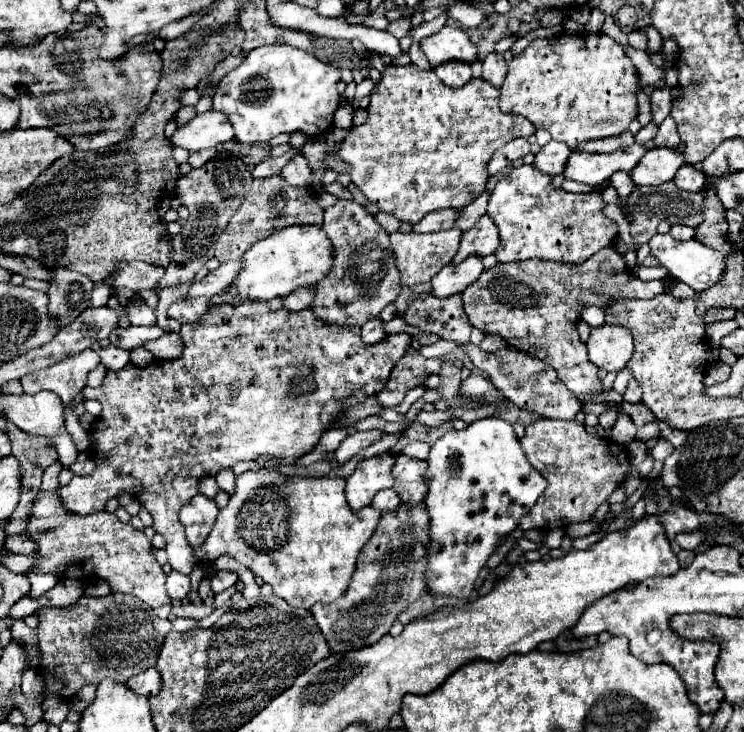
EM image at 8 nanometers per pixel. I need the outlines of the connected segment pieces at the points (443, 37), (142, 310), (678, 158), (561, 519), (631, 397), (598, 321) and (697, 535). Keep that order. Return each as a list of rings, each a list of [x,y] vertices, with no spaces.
[[[443,26],[437,34],[423,38],[419,42],[419,48],[423,50],[433,68],[449,60],[461,60],[461,62],[477,60],[475,44],[461,28],[453,26]]]
[[[133,296],[133,300],[129,300],[129,304],[125,306],[129,322],[135,324],[145,324],[145,326],[153,326],[155,324],[155,310],[139,296]]]
[[[653,148],[653,150],[645,152],[645,156],[637,162],[637,166],[629,172],[629,176],[635,184],[659,186],[667,180],[673,180],[675,172],[683,164],[685,164],[685,160],[679,150]]]
[[[541,418],[525,428],[525,436],[519,440],[529,464],[541,472],[547,480],[545,492],[539,496],[537,504],[519,520],[519,530],[539,528],[545,532],[565,530],[567,524],[587,522],[599,504],[603,504],[609,494],[627,478],[631,468],[625,446],[591,436],[583,424],[575,420],[549,420]]]
[[[629,380],[629,386],[627,386],[627,392],[623,394],[625,402],[641,402],[641,386],[637,380]]]
[[[583,306],[581,308],[581,320],[589,326],[603,326],[605,324],[605,308],[599,306]]]
[[[699,530],[699,532],[691,532],[691,534],[679,534],[677,536],[677,544],[681,546],[681,548],[689,548],[689,550],[693,550],[693,548],[697,548],[703,540],[705,540],[705,536],[707,536],[707,532],[703,532],[703,530]]]

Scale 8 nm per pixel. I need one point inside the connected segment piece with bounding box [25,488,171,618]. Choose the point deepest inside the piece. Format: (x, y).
(96, 546)

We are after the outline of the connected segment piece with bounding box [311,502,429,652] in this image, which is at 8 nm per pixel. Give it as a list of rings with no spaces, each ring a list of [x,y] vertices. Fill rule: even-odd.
[[[425,502],[415,504],[413,508],[399,504],[397,510],[381,514],[369,544],[361,550],[349,588],[331,604],[313,604],[311,608],[311,614],[333,652],[349,652],[375,644],[389,632],[399,612],[419,600],[425,592],[425,560],[429,560],[425,544],[429,544]]]

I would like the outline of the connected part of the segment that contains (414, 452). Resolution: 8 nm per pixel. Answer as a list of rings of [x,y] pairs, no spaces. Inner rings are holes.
[[[409,442],[403,450],[401,450],[401,454],[403,456],[409,456],[409,458],[419,458],[419,460],[425,460],[427,456],[429,456],[429,444],[427,442]]]

